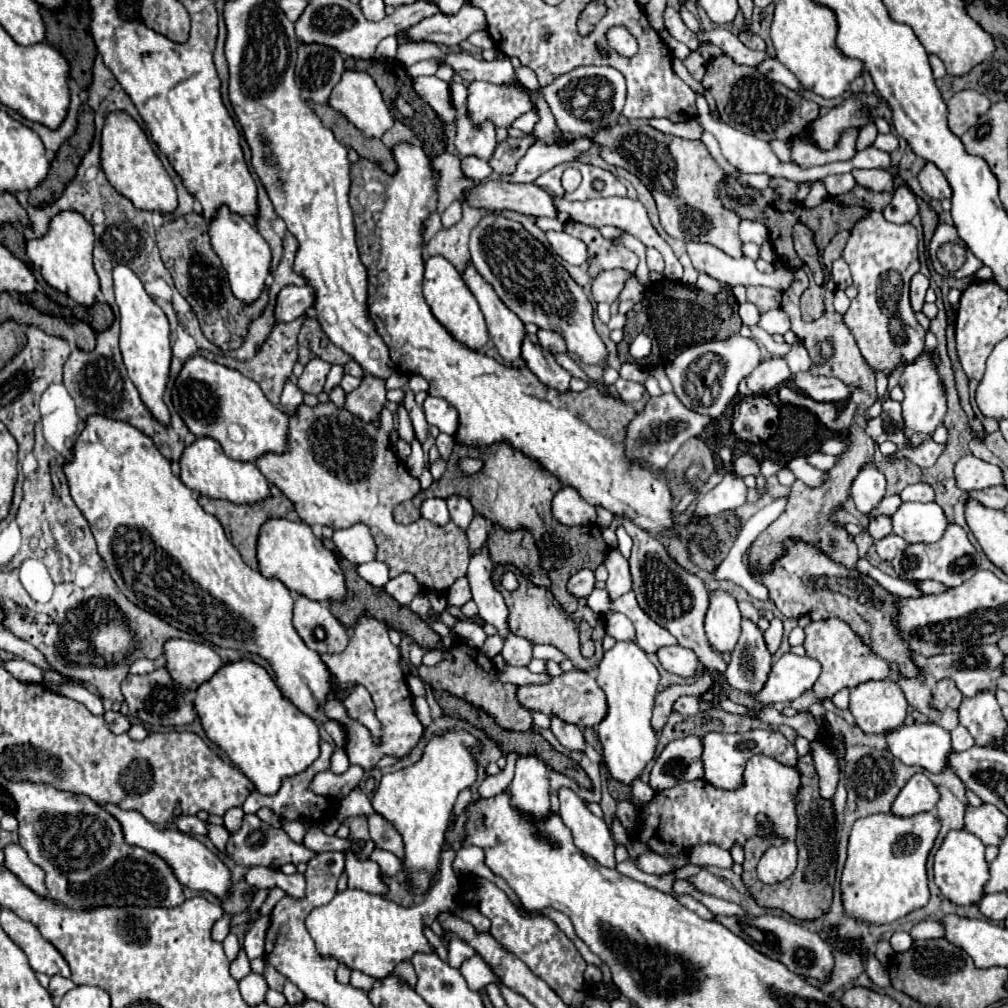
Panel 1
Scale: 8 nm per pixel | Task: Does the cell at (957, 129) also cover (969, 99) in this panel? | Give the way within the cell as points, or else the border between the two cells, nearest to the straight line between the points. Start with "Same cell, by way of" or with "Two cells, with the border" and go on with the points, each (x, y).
Same cell, by way of (969, 116)

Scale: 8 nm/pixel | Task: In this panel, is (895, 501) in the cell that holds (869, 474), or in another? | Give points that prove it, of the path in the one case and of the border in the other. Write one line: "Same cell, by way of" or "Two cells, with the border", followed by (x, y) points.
Two cells, with the border (868, 515), (870, 511), (873, 511), (873, 508), (877, 507), (877, 504), (880, 504), (880, 501), (886, 495)

